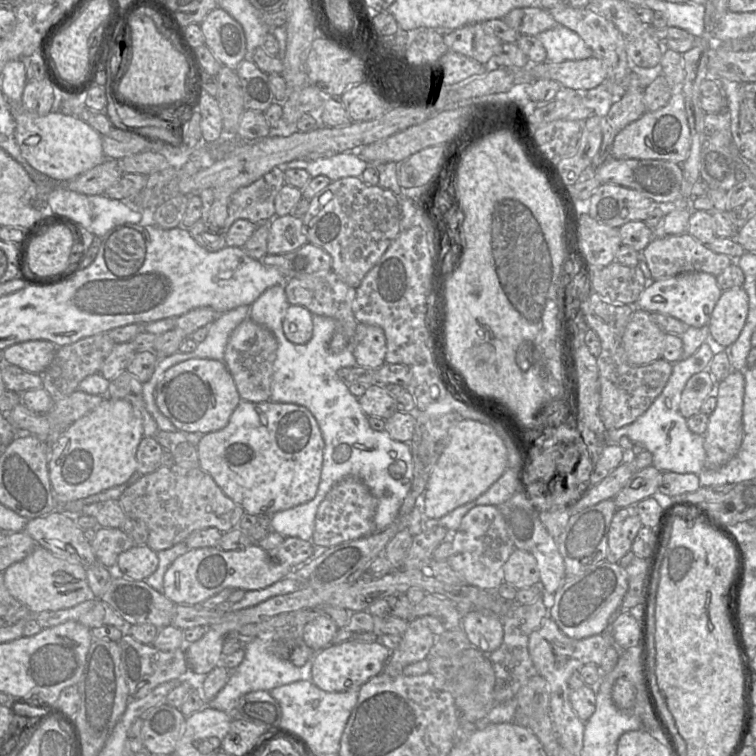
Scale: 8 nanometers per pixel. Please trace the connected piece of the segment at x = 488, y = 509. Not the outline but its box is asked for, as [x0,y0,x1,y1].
[447,505,515,591]

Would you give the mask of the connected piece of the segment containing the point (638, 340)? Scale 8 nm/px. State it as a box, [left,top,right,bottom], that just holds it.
[622,308,665,366]

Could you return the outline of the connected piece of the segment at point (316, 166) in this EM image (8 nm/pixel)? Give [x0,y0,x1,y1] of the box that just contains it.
[277,152,369,181]

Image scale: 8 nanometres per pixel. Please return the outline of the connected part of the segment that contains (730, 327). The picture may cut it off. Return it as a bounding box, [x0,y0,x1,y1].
[710,287,749,346]

